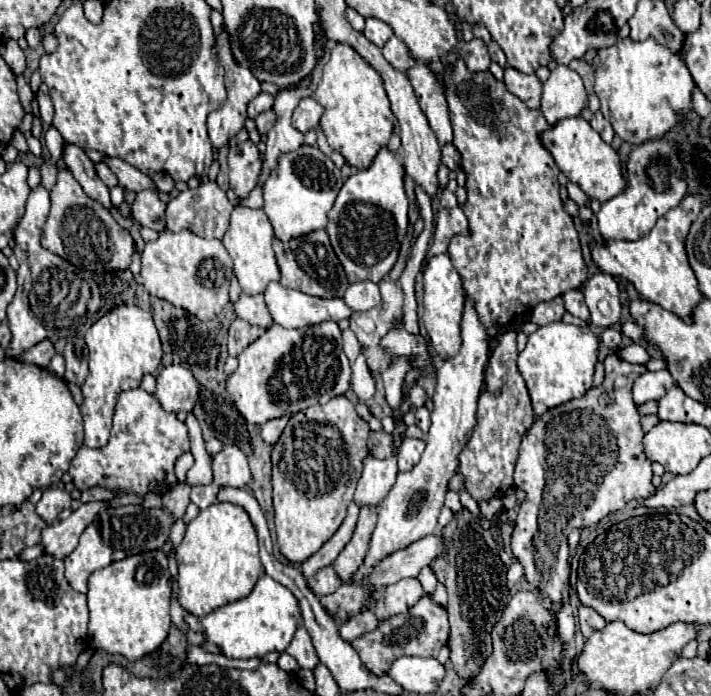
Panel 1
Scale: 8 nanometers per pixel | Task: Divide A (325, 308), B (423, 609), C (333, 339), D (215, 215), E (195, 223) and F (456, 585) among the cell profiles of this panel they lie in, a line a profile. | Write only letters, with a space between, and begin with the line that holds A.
A
B
C
D E
F

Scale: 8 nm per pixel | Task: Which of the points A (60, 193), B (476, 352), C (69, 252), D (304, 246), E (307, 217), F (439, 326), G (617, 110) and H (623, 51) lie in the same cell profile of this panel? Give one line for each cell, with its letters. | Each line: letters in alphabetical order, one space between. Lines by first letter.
A C
B
D
E
F
G H

